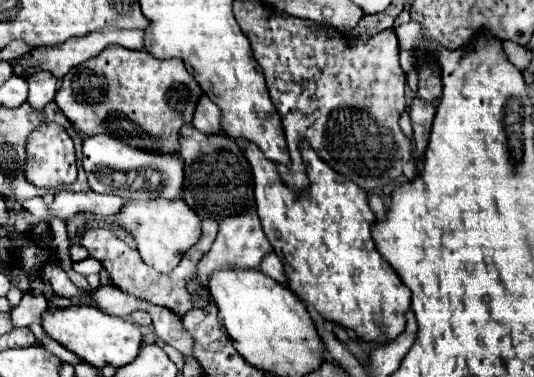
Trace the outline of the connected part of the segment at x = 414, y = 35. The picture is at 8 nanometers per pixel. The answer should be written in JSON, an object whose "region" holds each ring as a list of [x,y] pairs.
{"region":[[[407,22],[401,24],[397,28],[397,36],[399,36],[399,48],[401,50],[413,50],[415,46],[421,44],[421,26],[415,22]]]}

